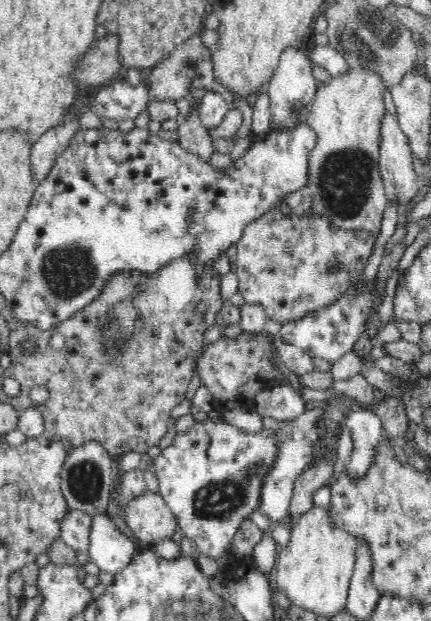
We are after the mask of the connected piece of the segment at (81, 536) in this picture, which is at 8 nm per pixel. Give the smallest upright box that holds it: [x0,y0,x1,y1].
[61,509,93,551]

